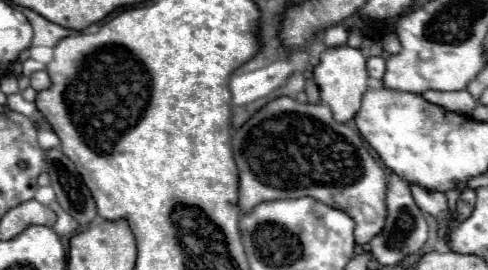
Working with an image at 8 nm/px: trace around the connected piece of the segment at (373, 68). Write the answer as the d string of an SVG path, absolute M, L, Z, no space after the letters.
M372 56L366 60L366 68L368 68L368 74L376 80L380 80L384 76L384 70L386 70L386 62L380 58L380 56Z

